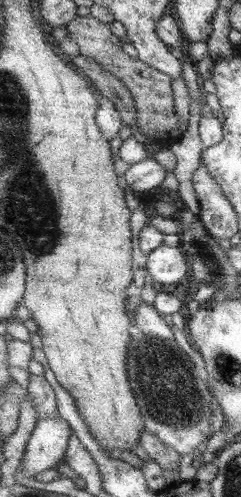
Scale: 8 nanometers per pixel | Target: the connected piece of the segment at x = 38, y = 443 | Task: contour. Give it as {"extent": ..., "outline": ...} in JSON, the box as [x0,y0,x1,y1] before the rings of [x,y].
{"extent":[19,416,72,478],"outline":[[[49,416],[35,423],[28,440],[19,478],[32,478],[39,472],[46,472],[64,461],[69,441],[72,437],[72,427],[63,416]]]}

